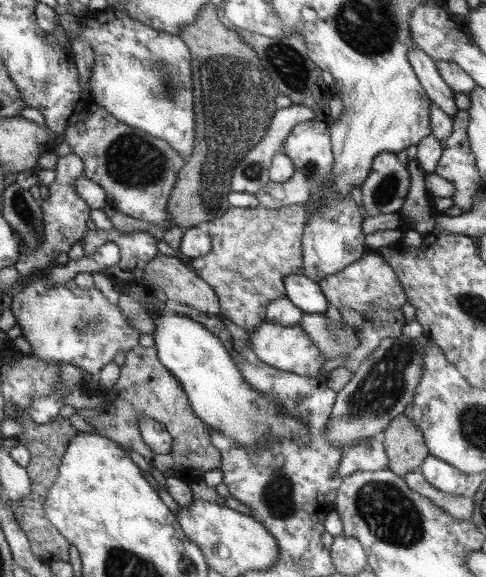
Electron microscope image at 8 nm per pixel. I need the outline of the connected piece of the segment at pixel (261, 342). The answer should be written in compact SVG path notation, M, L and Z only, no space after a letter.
M265 319L258 328L251 331L250 342L254 352L267 365L299 376L319 377L327 360L327 355L323 353L322 349L319 349L318 345L314 344L313 338L301 325L283 326Z

